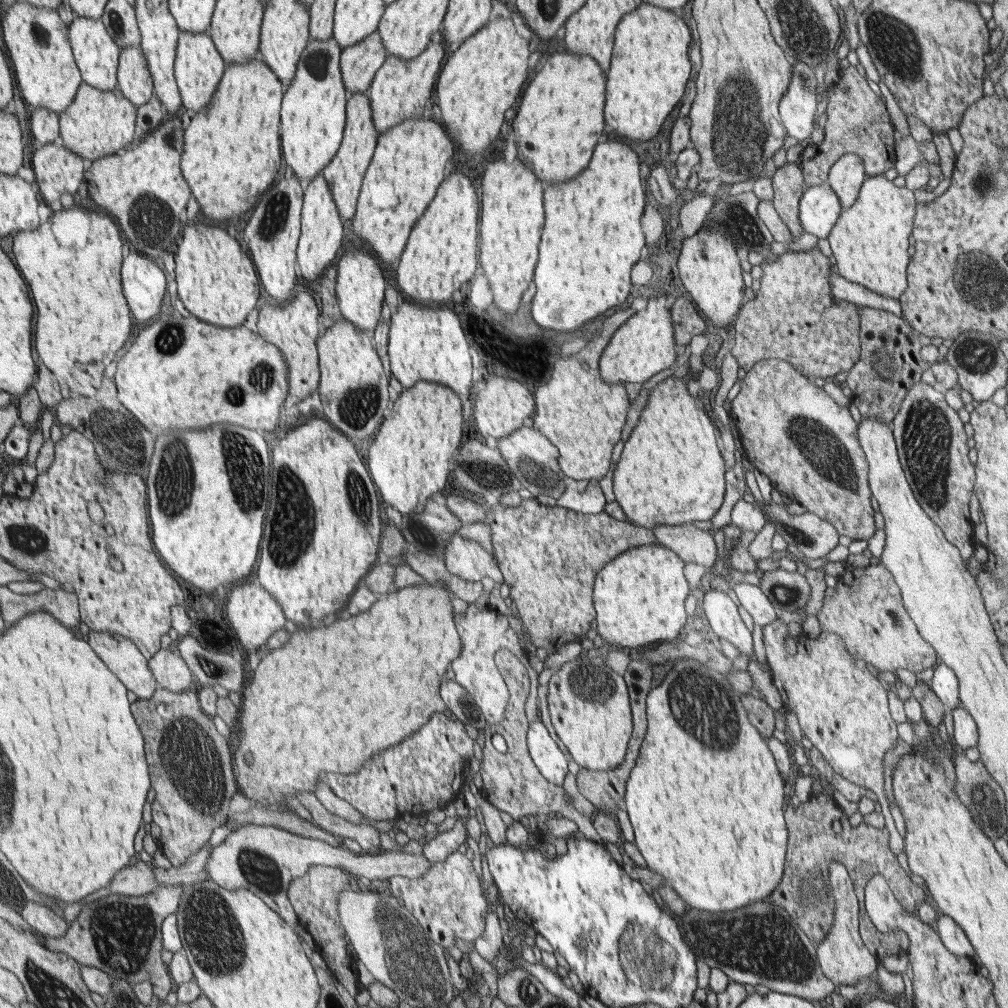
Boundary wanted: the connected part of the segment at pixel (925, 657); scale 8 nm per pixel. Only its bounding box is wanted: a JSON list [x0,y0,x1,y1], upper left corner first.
[816,563,938,676]

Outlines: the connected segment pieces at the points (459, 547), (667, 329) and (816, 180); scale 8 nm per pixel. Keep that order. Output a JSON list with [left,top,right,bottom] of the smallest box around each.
[[444,532,503,586],[600,295,681,384],[796,65,895,187]]

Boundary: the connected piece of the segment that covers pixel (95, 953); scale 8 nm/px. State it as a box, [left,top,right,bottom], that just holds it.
[36,884,182,999]

